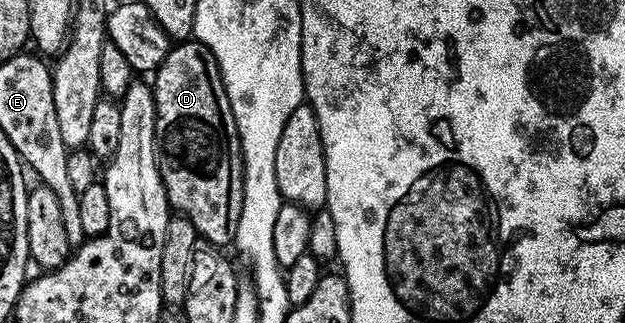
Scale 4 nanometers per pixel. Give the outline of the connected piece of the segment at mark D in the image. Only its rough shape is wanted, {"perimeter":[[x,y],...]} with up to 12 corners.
{"perimeter":[[178,42],[151,85],[170,207],[237,237],[239,132],[219,64]]}

